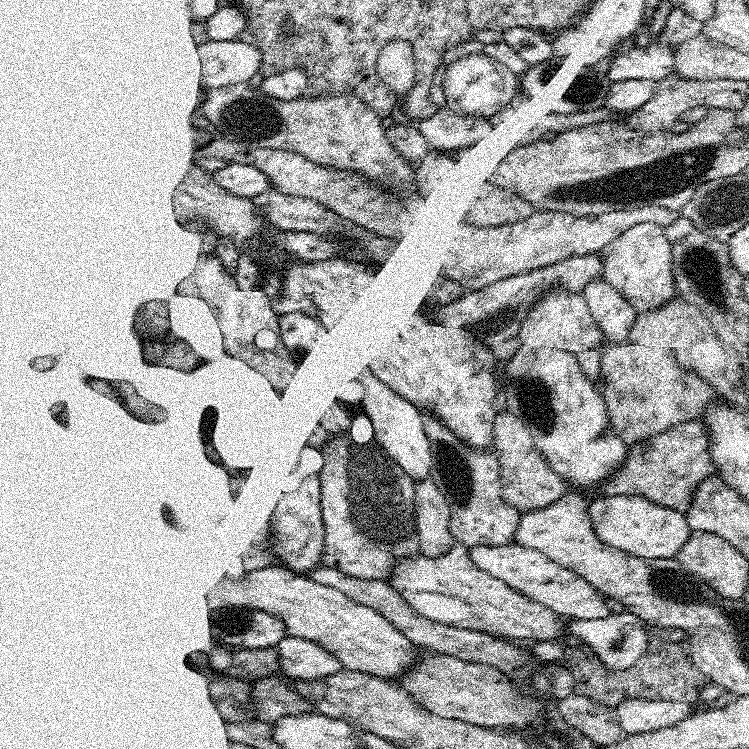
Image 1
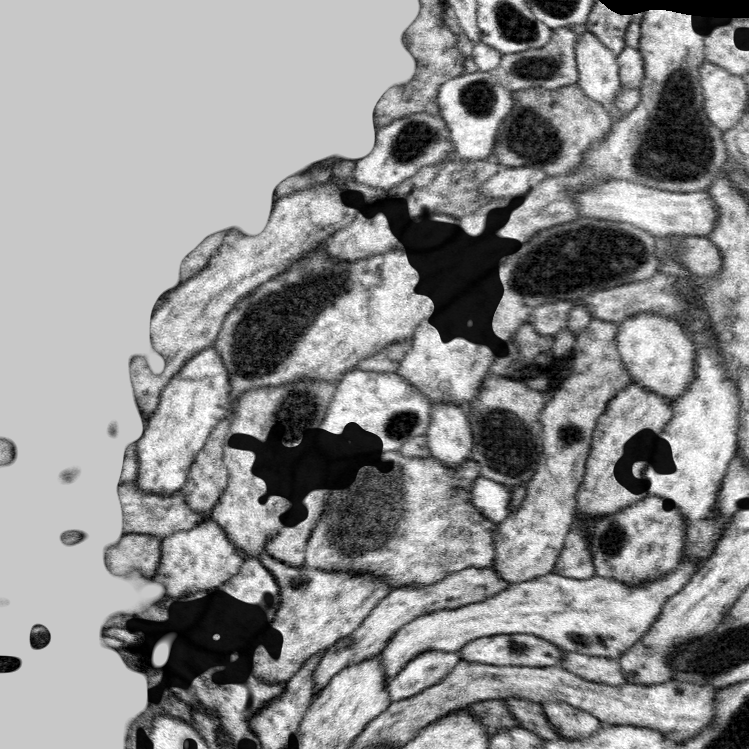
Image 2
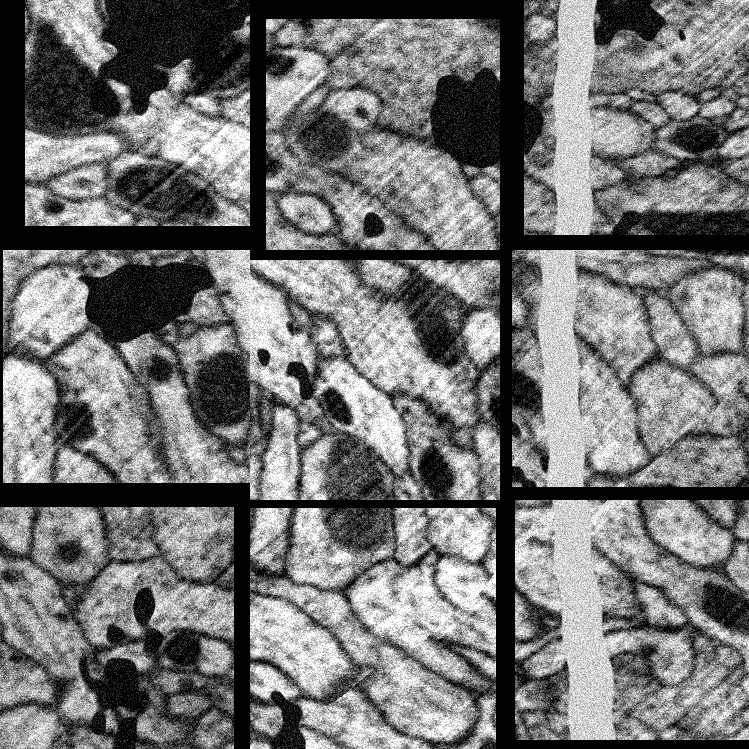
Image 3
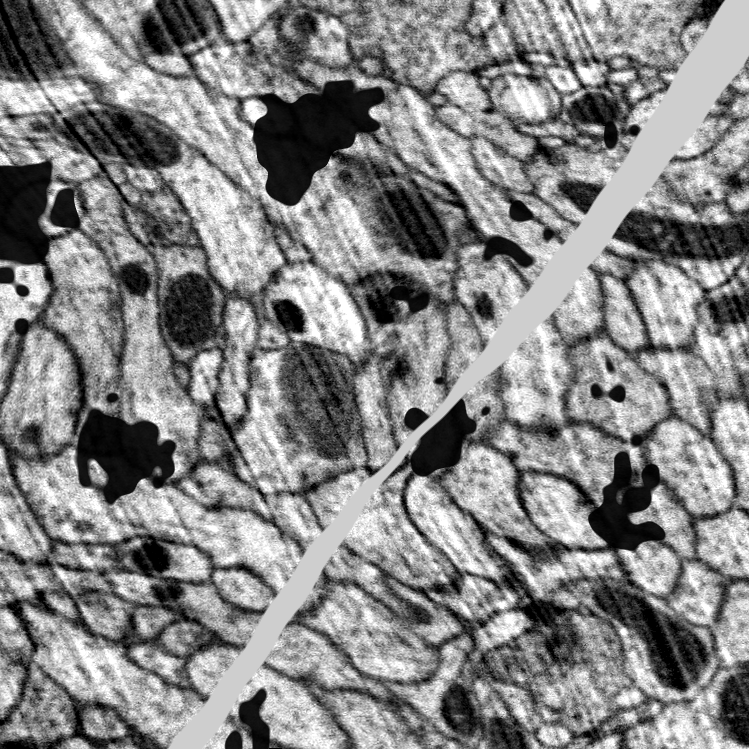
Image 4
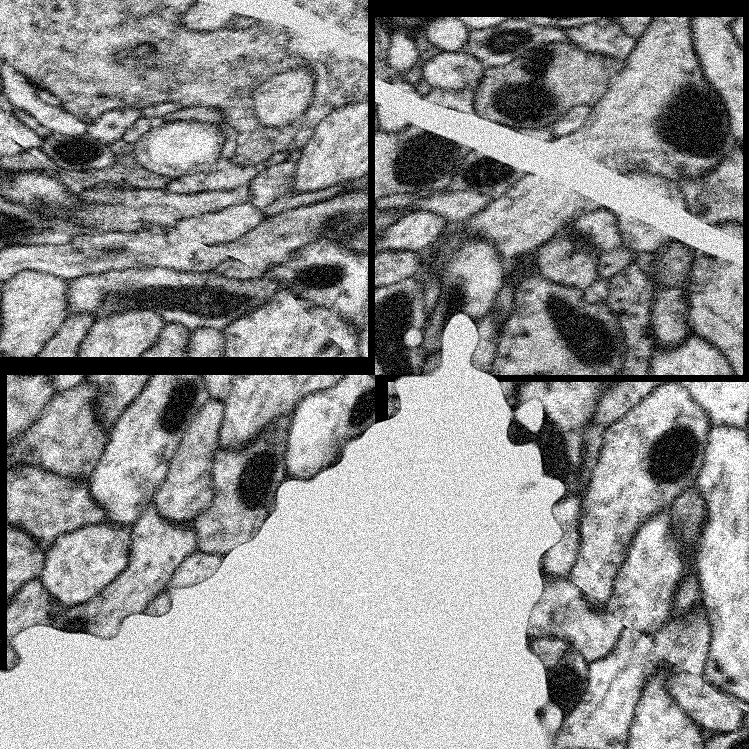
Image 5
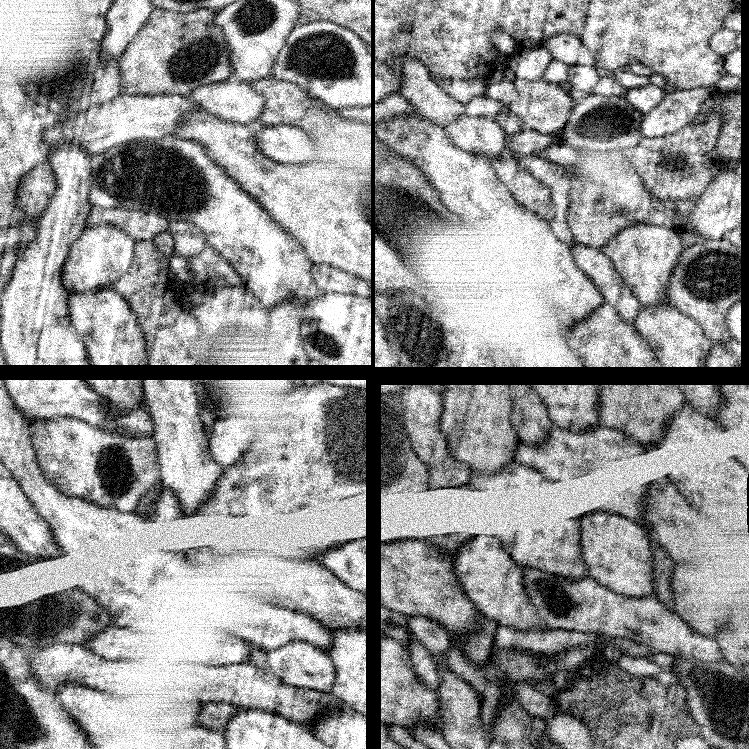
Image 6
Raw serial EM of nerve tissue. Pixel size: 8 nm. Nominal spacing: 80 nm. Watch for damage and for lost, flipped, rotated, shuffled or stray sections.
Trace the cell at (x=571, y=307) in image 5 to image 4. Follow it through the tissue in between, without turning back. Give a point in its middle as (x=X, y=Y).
(x=166, y=217)

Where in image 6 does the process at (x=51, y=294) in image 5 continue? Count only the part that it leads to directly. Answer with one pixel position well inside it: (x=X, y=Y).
(x=644, y=254)

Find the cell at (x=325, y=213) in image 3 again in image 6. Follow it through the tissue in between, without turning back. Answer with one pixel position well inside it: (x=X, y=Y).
(x=289, y=144)

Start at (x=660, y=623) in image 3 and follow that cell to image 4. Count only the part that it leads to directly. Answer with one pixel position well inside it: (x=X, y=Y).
(x=542, y=569)

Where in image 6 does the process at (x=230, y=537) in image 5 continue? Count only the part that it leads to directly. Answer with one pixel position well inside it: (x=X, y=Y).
(x=446, y=347)

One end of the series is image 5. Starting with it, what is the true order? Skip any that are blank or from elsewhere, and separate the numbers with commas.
5, 1, 3, 4, 2, 6

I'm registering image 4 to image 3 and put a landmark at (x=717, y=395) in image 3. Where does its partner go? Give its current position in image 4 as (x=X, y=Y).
(x=667, y=396)

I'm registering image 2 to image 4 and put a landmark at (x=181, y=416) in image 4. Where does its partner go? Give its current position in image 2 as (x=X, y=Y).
(x=501, y=537)

